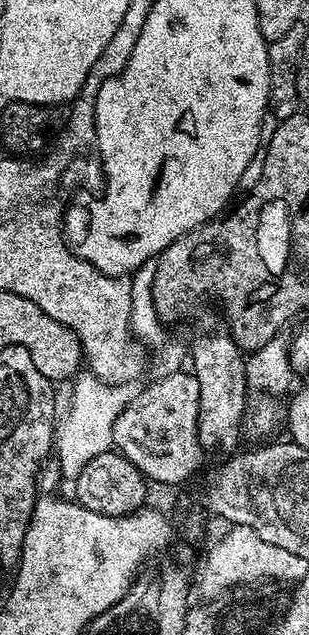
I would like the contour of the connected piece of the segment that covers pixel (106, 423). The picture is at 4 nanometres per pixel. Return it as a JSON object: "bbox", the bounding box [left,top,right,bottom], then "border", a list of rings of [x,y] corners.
{"bbox":[55,369,137,482],"border":[[[84,369],[78,371],[74,377],[73,390],[70,389],[70,402],[66,407],[64,416],[60,419],[55,430],[55,458],[58,458],[57,464],[60,475],[69,482],[77,480],[79,474],[83,472],[83,468],[87,466],[95,458],[107,449],[110,449],[113,441],[113,430],[115,420],[125,411],[126,404],[130,403],[134,395],[137,393],[132,383],[108,383],[103,382],[101,378],[95,376],[92,370]]]}

